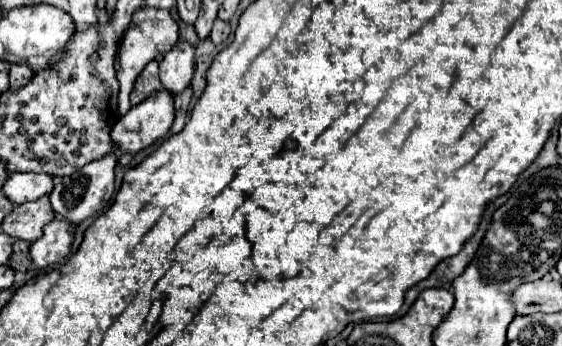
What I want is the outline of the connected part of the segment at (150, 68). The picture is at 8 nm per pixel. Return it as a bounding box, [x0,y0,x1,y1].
[130,61,160,105]

